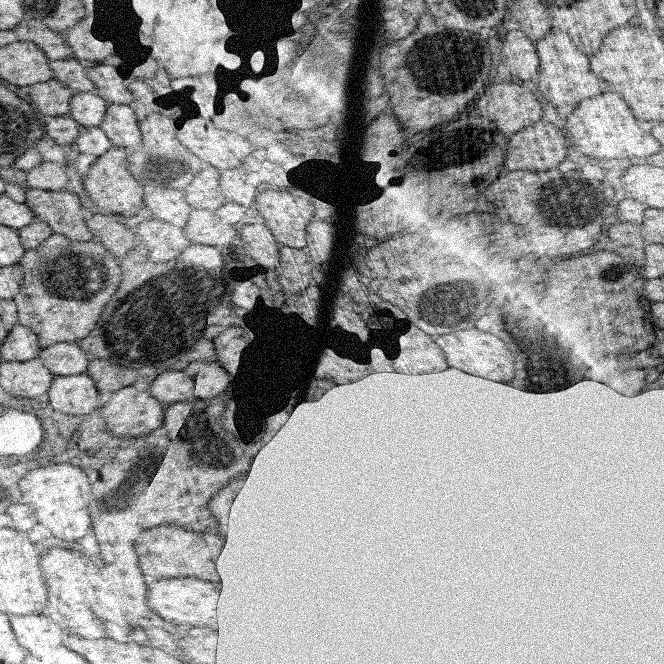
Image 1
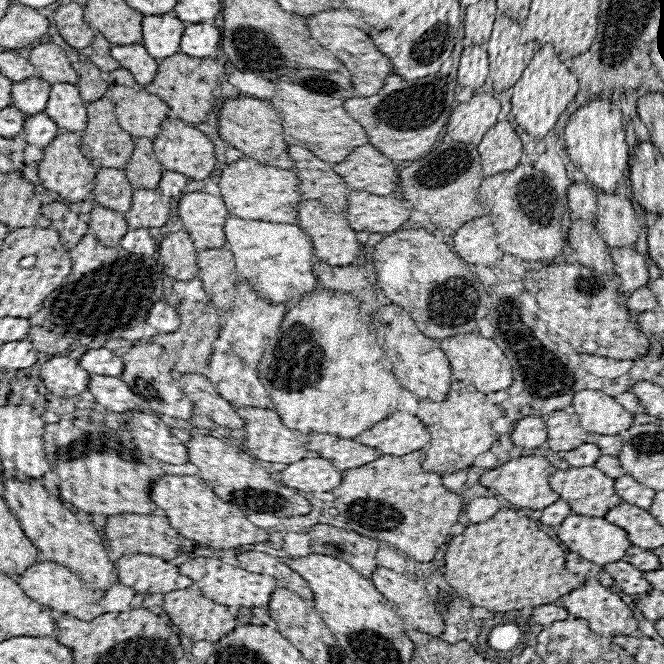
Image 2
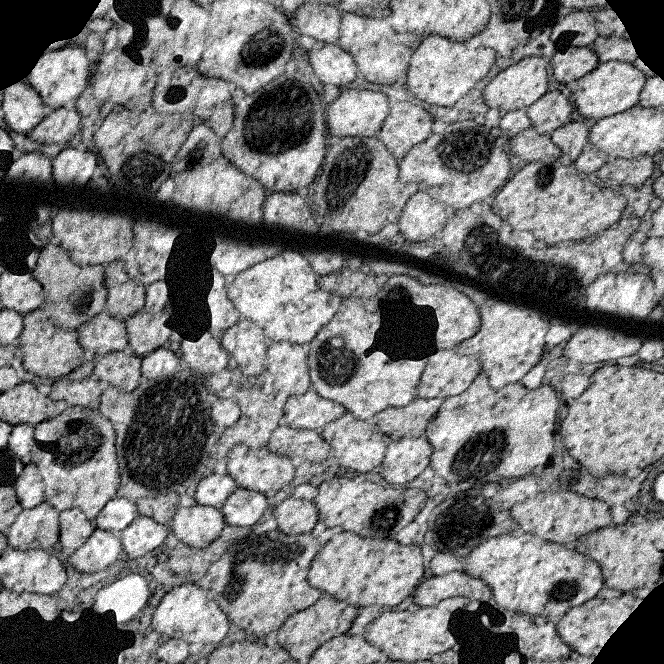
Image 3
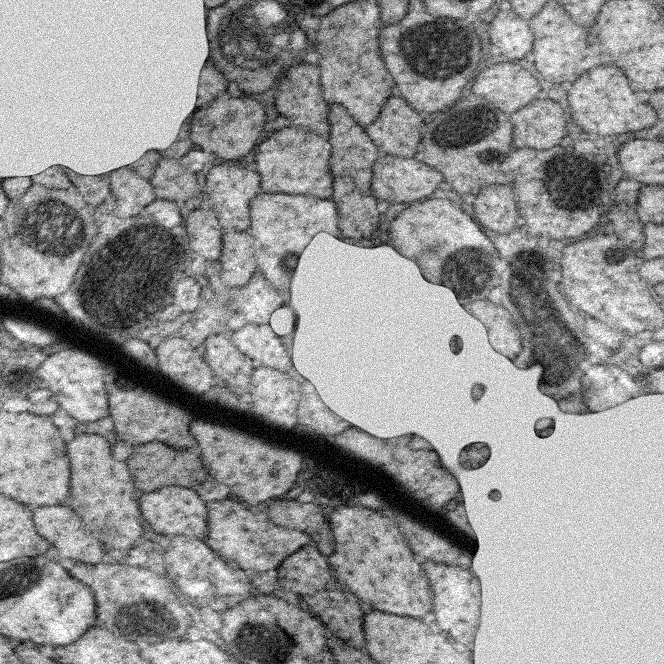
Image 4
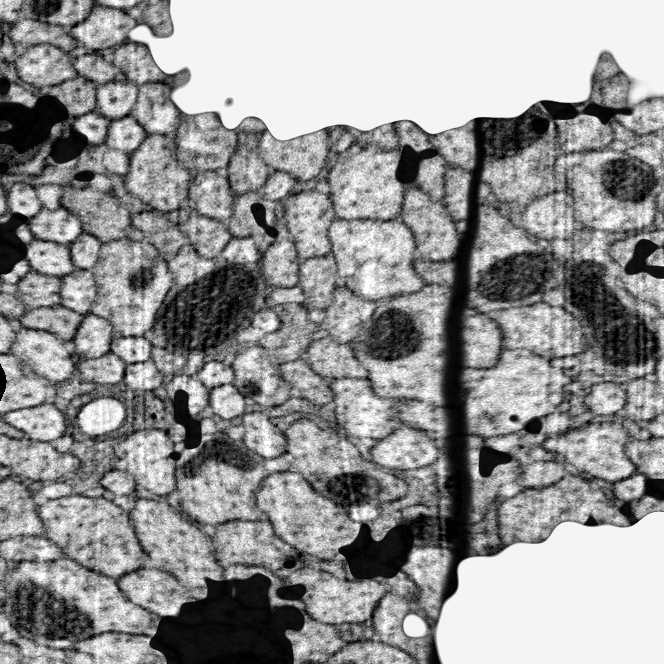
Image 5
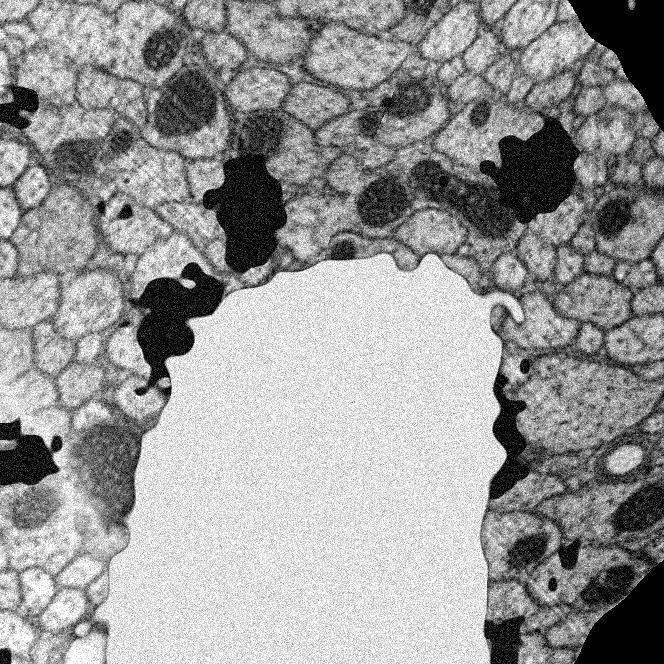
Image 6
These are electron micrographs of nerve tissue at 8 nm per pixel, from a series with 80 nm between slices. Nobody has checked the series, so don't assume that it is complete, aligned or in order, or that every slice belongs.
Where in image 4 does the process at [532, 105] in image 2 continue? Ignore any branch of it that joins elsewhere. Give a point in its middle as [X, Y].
[601, 101]

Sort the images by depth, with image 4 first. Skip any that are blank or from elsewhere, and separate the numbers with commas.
4, 1, 3, 6, 5, 2

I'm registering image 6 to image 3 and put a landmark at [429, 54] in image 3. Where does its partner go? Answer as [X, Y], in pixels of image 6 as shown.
[337, 42]

